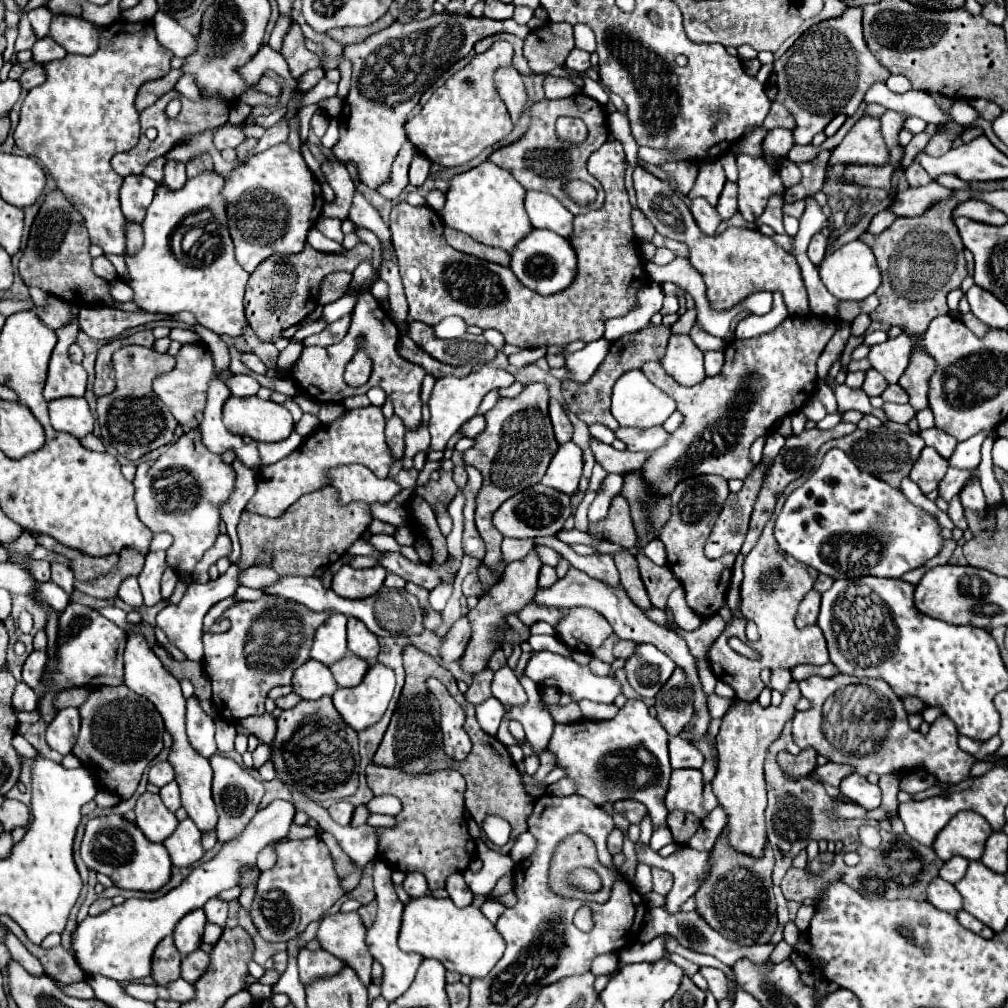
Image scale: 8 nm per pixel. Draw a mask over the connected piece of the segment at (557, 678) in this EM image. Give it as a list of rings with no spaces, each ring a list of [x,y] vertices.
[[[536,652],[524,674],[538,686],[538,688],[546,688],[552,686],[562,694],[568,694],[572,698],[572,702],[580,702],[580,700],[592,700],[592,702],[602,702],[602,704],[612,704],[614,698],[620,694],[620,682],[616,678],[608,678],[608,676],[596,676],[590,672],[588,666],[580,666],[578,662],[574,662],[572,658],[560,656],[560,654],[552,654],[552,652]]]

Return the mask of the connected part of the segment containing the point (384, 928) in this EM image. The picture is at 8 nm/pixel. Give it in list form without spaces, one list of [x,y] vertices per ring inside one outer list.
[[[376,858],[374,862],[374,888],[376,888],[376,902],[378,902],[378,914],[376,914],[376,920],[374,924],[366,930],[366,946],[370,950],[370,954],[374,956],[374,960],[378,960],[382,964],[382,980],[380,980],[380,988],[382,988],[382,996],[392,1002],[396,1000],[402,992],[408,990],[408,986],[412,984],[414,976],[416,976],[416,970],[422,962],[422,956],[418,954],[406,954],[406,952],[400,952],[396,940],[398,940],[398,930],[400,930],[400,922],[402,922],[402,910],[404,910],[404,904],[398,900],[394,888],[390,882],[386,882],[386,878],[390,878],[392,870],[390,866],[384,862],[384,858]]]

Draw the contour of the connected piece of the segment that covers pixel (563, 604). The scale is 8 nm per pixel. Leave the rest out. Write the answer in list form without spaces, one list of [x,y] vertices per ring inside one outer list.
[[[570,566],[568,574],[566,574],[562,580],[558,580],[552,588],[546,588],[546,590],[538,588],[538,592],[536,592],[536,596],[534,596],[534,602],[544,604],[544,606],[564,608],[564,610],[574,608],[574,606],[586,606],[586,608],[598,610],[604,618],[608,618],[608,622],[610,622],[610,626],[614,628],[614,634],[616,634],[618,638],[622,638],[622,640],[632,640],[632,642],[648,642],[648,644],[654,644],[654,646],[656,646],[658,650],[662,650],[664,654],[668,654],[668,656],[674,660],[674,664],[684,670],[684,674],[686,674],[686,678],[688,678],[688,682],[690,682],[690,686],[692,686],[692,690],[694,690],[694,720],[692,720],[692,728],[686,732],[686,738],[688,738],[690,742],[696,742],[696,740],[706,738],[712,716],[710,716],[710,712],[708,712],[706,694],[702,692],[702,684],[700,684],[700,678],[698,678],[696,658],[690,654],[684,638],[680,638],[676,632],[672,632],[672,630],[668,630],[668,628],[662,628],[662,626],[658,626],[656,622],[652,622],[652,620],[646,616],[646,612],[644,612],[642,608],[638,608],[638,606],[630,600],[630,596],[626,594],[626,590],[624,590],[622,586],[610,586],[610,584],[606,584],[606,582],[602,582],[602,580],[598,580],[598,578],[592,578],[592,576],[588,576],[586,572]]]

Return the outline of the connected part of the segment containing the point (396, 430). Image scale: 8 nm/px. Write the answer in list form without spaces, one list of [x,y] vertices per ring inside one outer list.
[[[392,416],[386,422],[386,444],[390,446],[390,452],[394,454],[394,462],[398,462],[404,456],[404,434],[406,428],[400,422],[398,416]]]

